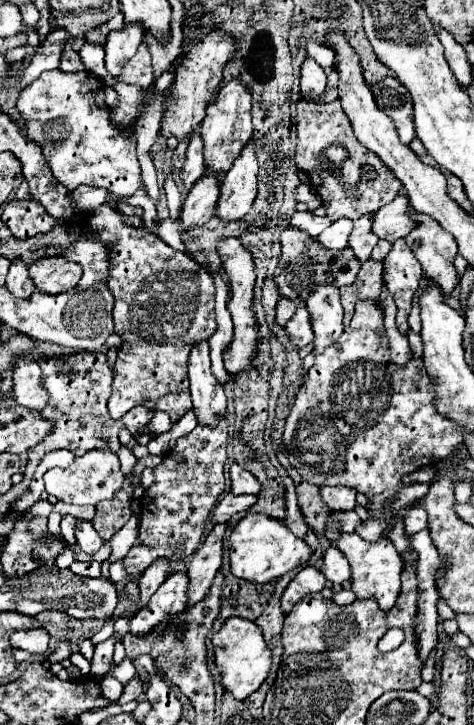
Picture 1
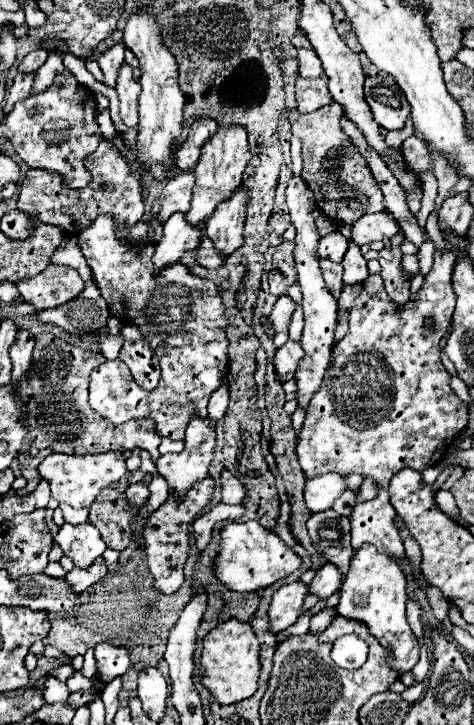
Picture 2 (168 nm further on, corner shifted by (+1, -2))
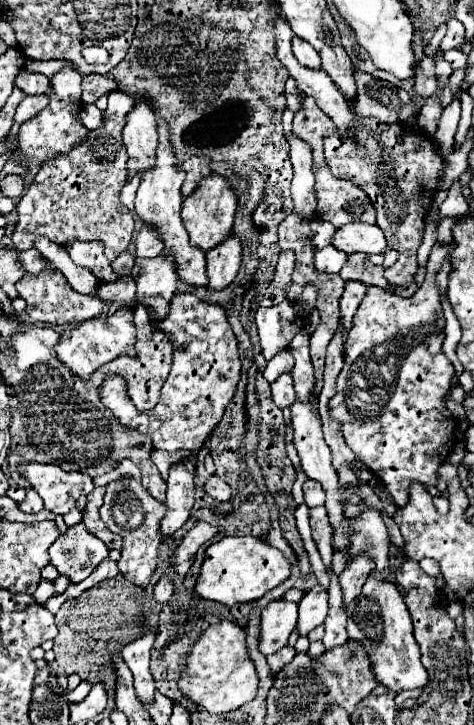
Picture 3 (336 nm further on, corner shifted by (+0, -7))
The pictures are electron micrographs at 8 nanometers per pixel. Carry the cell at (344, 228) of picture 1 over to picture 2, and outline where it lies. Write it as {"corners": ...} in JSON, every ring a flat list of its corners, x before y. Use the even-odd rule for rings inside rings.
{"corners":[[332,232,324,238,320,238,320,244,318,244,318,256,320,258,328,258,328,260,340,264,346,250,348,250,348,240,340,232]]}

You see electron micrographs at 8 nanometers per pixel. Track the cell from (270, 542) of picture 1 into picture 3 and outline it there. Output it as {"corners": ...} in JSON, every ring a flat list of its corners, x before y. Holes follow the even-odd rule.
{"corners":[[223,537,207,547,195,591,203,599,211,599,223,605,249,603,257,601,273,587,281,585,289,577,289,573,289,559,267,541,255,537]]}

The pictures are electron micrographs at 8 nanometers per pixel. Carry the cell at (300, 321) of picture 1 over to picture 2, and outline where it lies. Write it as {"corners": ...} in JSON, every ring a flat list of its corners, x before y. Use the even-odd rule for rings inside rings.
{"corners":[[288,340,280,350,276,350,274,368,276,368,276,376,280,382,294,378,294,372,298,368,298,362,302,356,304,356,304,350,302,350,300,342,292,342,292,340]]}

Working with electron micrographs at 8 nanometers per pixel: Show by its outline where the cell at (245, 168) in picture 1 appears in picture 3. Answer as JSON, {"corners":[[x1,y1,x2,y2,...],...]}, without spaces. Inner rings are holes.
{"corners":[[235,233,225,237,221,245,215,245,207,253,207,289,217,291,227,287,241,267,241,241]]}

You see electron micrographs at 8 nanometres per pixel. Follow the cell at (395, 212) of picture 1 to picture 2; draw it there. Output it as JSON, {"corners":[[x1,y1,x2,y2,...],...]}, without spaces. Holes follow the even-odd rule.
{"corners":[[388,212,366,214,352,224,350,240,358,246,364,246,376,240,390,240,396,232,398,232,398,222,394,220,392,214]]}

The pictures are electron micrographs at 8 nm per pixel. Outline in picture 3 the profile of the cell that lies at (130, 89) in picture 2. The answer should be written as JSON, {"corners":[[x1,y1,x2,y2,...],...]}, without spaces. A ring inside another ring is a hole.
{"corners":[[135,99,131,111,125,117,123,141,129,155,129,179,135,173,149,169,155,163,155,147,157,147,157,127,155,117,145,99]]}

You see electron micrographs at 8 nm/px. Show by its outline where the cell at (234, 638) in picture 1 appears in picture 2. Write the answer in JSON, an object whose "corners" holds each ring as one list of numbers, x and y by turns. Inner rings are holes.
{"corners":[[236,618,218,624,204,638,204,648,200,656,200,682,220,704,236,704,258,690,260,674,260,646,252,632,252,626]]}

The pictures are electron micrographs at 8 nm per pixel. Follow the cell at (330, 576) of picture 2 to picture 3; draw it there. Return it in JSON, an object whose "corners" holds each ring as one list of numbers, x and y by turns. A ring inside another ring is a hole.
{"corners":[[321,585,309,589,303,599,299,601,299,635,307,635,311,629,321,625,327,615,327,591]]}

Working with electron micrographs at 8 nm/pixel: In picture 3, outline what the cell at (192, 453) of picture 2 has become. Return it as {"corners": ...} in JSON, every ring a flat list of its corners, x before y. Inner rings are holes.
{"corners":[[189,457,181,463,175,463,169,469,169,489,167,489,167,515,161,521,161,535,171,537,187,521,193,499,195,499,195,459]]}

